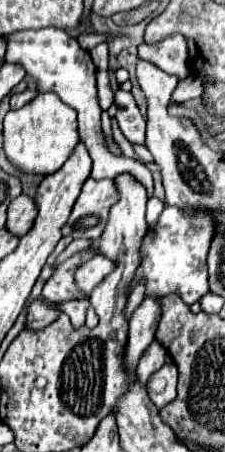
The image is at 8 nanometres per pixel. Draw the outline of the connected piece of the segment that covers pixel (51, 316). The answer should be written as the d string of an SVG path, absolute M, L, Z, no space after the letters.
M38 298L30 304L30 312L28 312L28 320L26 320L26 328L30 330L42 330L46 328L50 322L54 322L62 312L50 306L52 302L46 302L46 298Z

